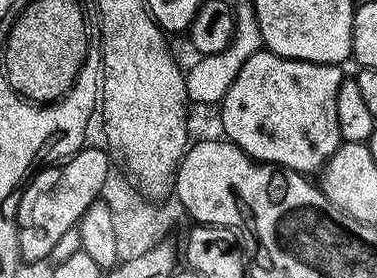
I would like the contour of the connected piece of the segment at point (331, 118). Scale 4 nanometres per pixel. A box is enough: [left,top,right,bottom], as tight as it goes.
[219,50,345,174]

